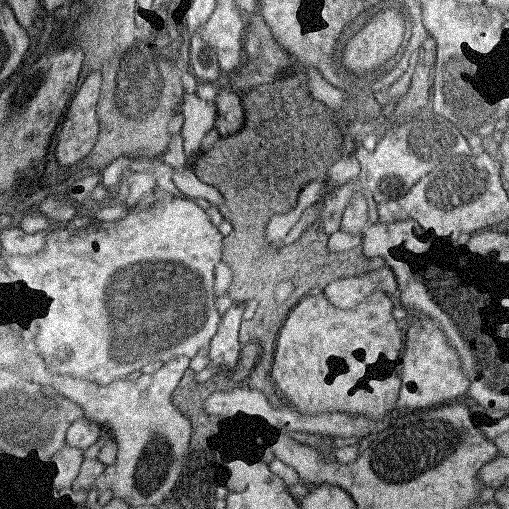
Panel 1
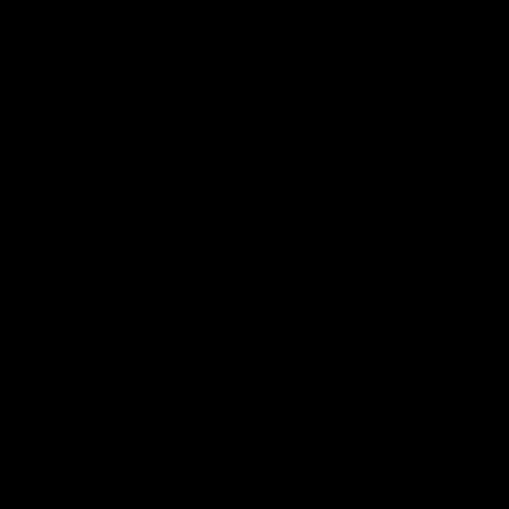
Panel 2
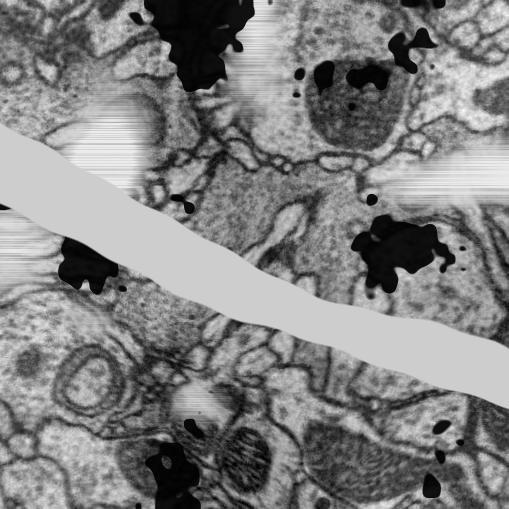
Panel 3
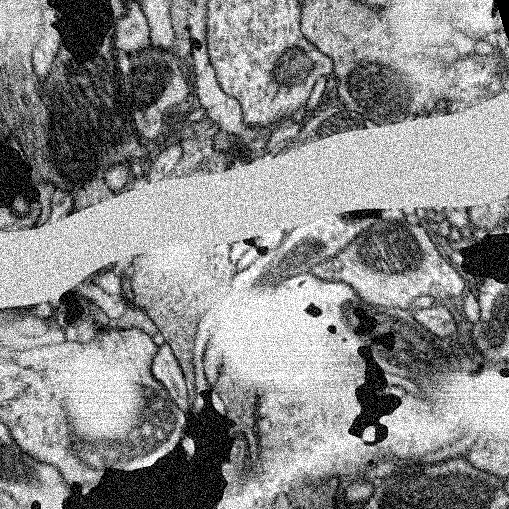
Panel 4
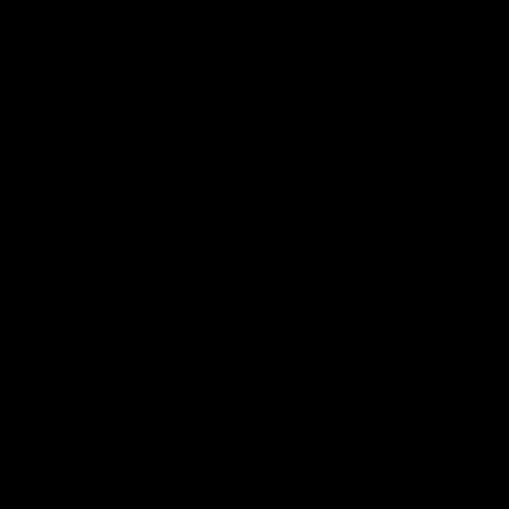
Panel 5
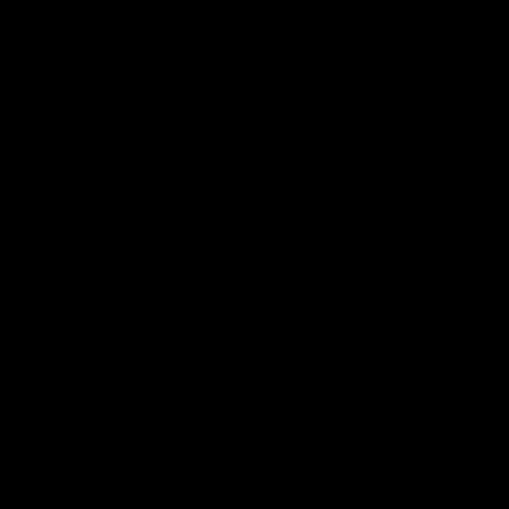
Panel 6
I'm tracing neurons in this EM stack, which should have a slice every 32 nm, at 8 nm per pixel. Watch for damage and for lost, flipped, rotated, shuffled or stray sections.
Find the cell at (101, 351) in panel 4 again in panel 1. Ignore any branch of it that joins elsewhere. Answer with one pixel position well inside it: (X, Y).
(162, 255)

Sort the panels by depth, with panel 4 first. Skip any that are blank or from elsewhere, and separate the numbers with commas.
4, 3, 1

